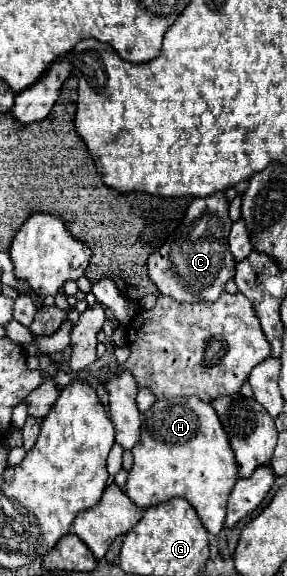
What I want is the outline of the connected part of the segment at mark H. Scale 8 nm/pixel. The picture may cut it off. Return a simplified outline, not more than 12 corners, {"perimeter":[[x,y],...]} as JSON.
{"perimeter":[[198,396],[142,414],[126,494],[186,498],[210,534],[238,480],[228,436]]}

